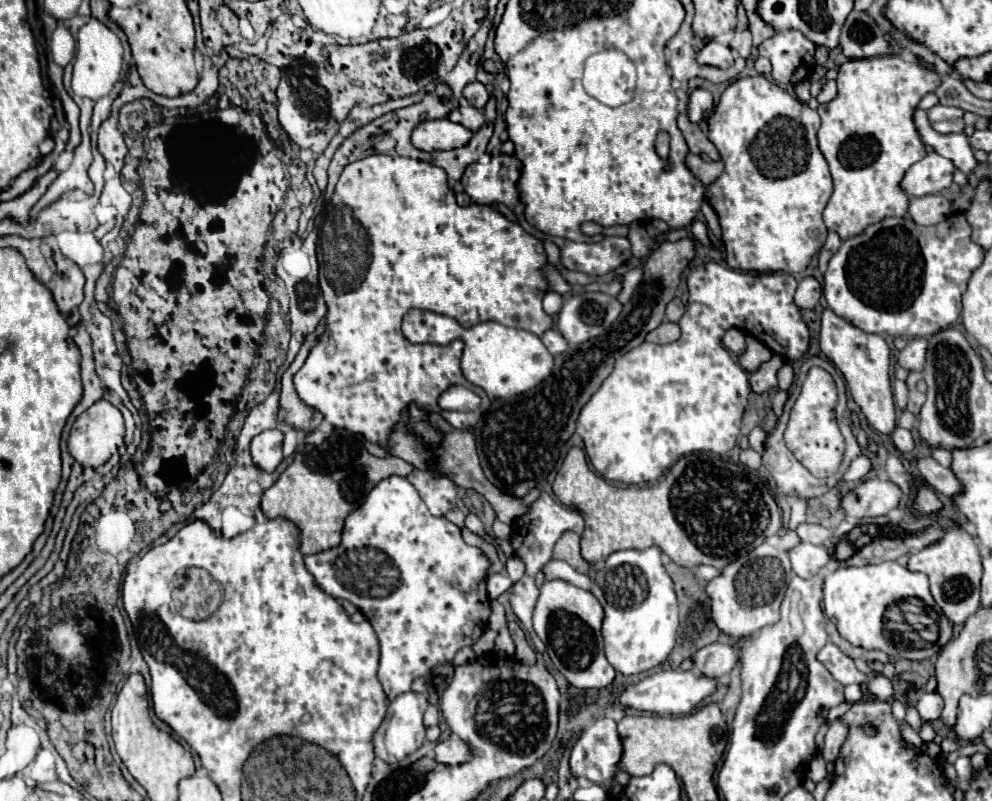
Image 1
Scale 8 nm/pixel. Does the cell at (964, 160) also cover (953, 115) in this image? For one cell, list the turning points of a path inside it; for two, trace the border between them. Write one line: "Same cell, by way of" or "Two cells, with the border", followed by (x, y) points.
Two cells, with the border (927, 111), (927, 117), (930, 121), (930, 126), (932, 126), (932, 128), (936, 130), (936, 132), (939, 132), (940, 134), (944, 135), (963, 132)

